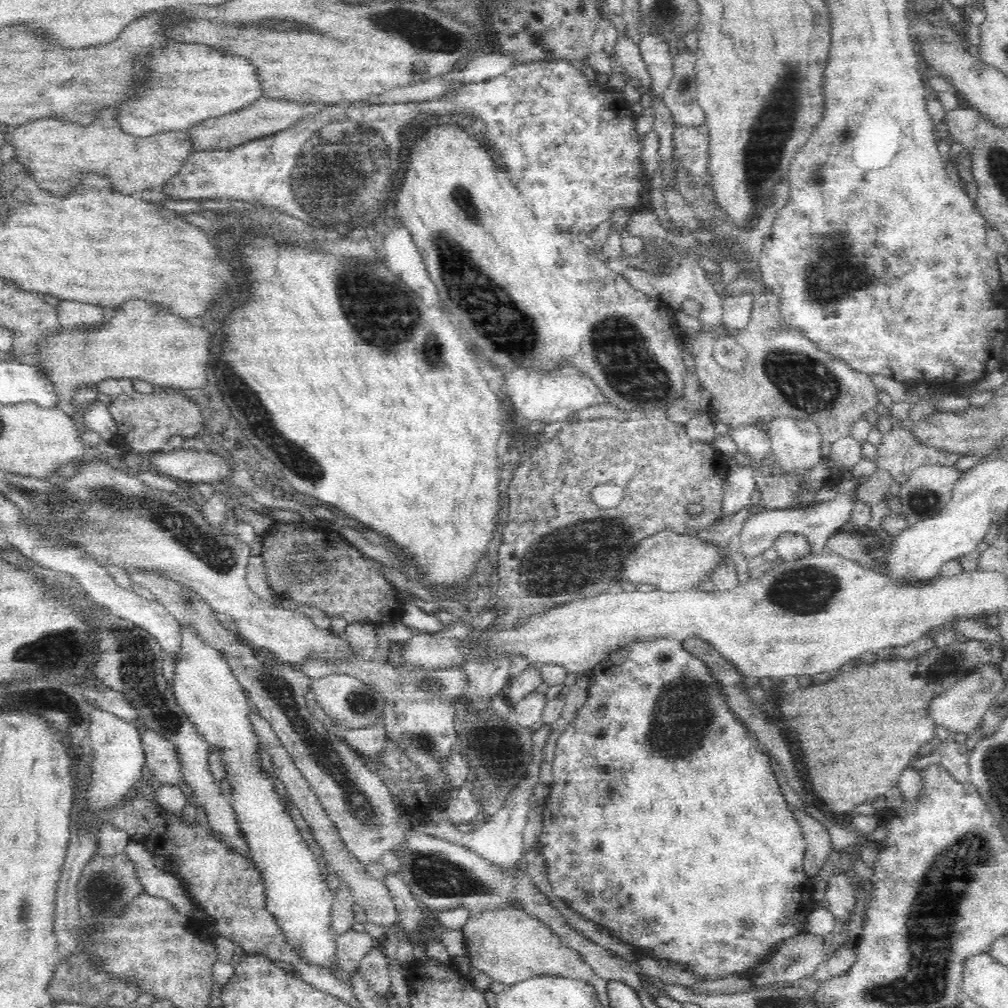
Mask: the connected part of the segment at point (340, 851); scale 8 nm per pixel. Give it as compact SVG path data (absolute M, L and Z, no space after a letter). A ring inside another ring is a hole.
M254 708L249 710L249 721L251 729L259 742L260 748L267 752L267 766L274 772L274 776L285 784L285 788L290 793L292 802L296 808L300 810L302 818L304 818L307 826L311 829L311 834L316 840L318 846L323 852L323 858L328 862L328 868L336 874L336 878L351 892L353 902L360 904L364 908L367 919L378 926L393 930L397 921L397 910L394 900L392 900L386 883L382 879L370 875L370 871L366 869L366 865L357 859L357 856L348 848L346 841L342 839L342 835L335 825L335 822L328 816L323 804L319 801L318 795L309 787L308 781L295 766L292 755L288 749L282 745L280 737L274 731L272 724L266 718L260 716L260 713Z

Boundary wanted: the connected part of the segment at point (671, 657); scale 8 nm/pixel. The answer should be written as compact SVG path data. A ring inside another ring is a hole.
M660 638L654 640L654 642L632 642L631 644L626 644L622 650L618 650L618 652L614 652L614 654L608 656L607 660L602 660L602 662L596 664L589 673L592 676L592 684L588 688L587 700L580 710L578 710L576 717L572 719L572 722L568 724L564 732L560 735L560 738L558 738L556 746L557 756L554 758L552 767L553 781L550 786L550 793L547 796L546 802L543 804L543 833L540 835L537 849L539 849L546 861L548 881L550 881L550 885L552 885L554 893L564 899L564 902L566 902L570 908L579 912L585 919L591 920L605 928L613 937L616 937L624 943L632 944L632 946L646 948L652 956L680 965L680 968L684 969L684 973L690 973L690 975L694 975L696 979L710 982L733 975L751 976L752 978L752 976L754 976L752 971L764 965L765 962L769 960L772 952L776 951L776 946L778 946L780 942L805 931L808 915L815 907L815 903L812 899L813 883L804 870L806 841L804 840L804 835L798 821L792 818L792 812L788 810L788 804L786 804L786 800L782 798L782 794L780 794L780 790L778 790L776 776L772 774L770 764L768 764L768 756L758 748L758 742L756 742L756 740L750 740L752 734L746 731L742 722L736 718L736 716L734 716L735 713L729 709L725 701L726 696L719 691L719 684L717 684L715 678L709 675L709 671L705 668L705 663L702 663L701 660L694 658L689 652L686 652L683 649L682 643L677 640Z

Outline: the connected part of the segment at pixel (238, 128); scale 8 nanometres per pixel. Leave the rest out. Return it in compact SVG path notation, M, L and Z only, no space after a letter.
M260 97L254 100L253 103L243 106L240 110L201 120L201 123L192 125L186 135L190 137L190 145L196 151L233 149L246 142L290 128L307 113L302 108L310 107L296 102L280 100L279 98L268 100L268 97Z

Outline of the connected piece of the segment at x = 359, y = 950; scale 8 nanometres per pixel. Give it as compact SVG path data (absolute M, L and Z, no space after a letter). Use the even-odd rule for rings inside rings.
M350 930L337 935L335 940L334 961L348 978L359 972L361 962L378 942L366 932Z

